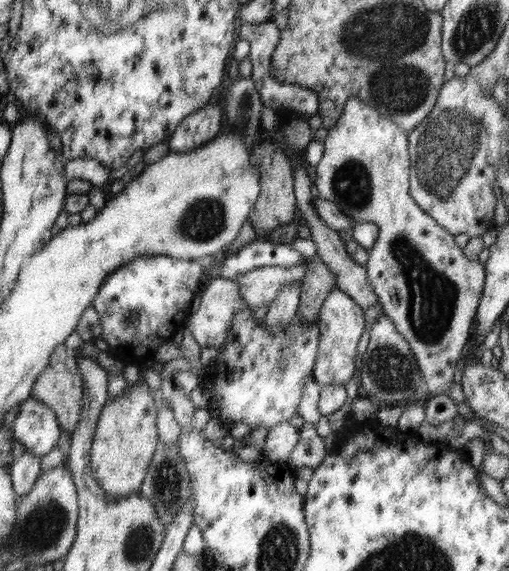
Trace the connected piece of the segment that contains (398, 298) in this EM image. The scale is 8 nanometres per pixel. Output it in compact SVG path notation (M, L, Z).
M355 96L346 102L344 112L338 122L328 129L324 141L322 159L311 168L318 197L333 202L343 212L350 214L349 219L353 219L355 223L373 223L379 227L377 241L368 250L366 275L382 303L385 315L394 322L399 334L410 344L425 379L428 398L439 396L441 390L447 392L451 388L457 360L471 336L471 324L475 320L475 312L478 312L486 286L484 261L471 261L467 258L466 252L455 244L455 236L439 227L414 202L413 196L409 196L411 162L410 152L407 152L407 132L401 132L398 123L382 116L375 107L361 102Z

